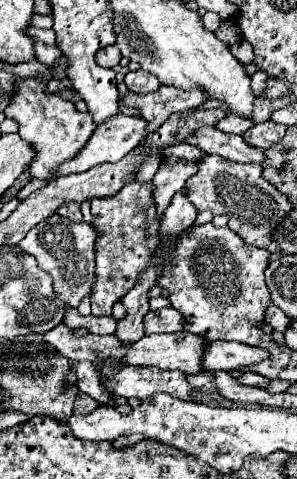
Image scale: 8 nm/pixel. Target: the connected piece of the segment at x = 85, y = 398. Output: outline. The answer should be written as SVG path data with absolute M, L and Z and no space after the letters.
M79 393L77 395L77 399L75 399L75 411L73 413L77 413L77 415L87 415L89 411L93 411L95 407L99 407L99 403L95 401L95 399L91 399L89 395L85 395L85 393Z

